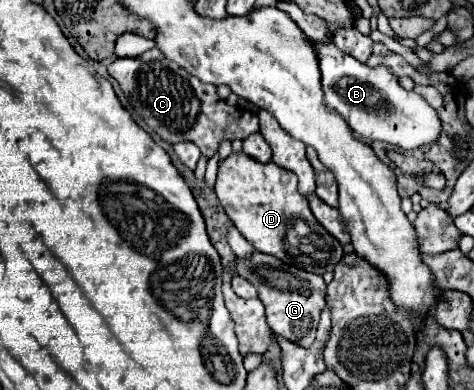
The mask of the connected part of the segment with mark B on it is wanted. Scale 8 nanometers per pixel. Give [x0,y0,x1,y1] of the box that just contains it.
[316,43,442,149]

